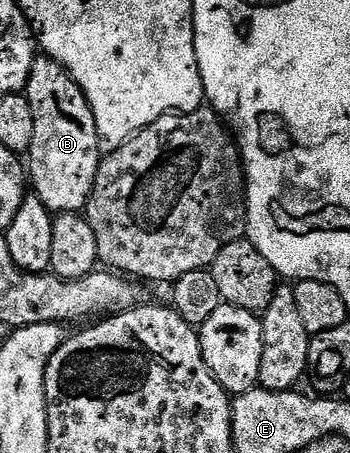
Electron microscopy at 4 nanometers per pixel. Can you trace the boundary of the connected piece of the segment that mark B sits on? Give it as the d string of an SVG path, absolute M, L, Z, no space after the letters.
M36 57L32 60L32 72L28 74L26 94L30 109L34 113L34 141L26 152L26 171L30 176L30 187L34 194L52 213L80 213L88 206L92 186L100 168L102 144L96 131L94 113L82 89L72 80L63 63L55 59Z

